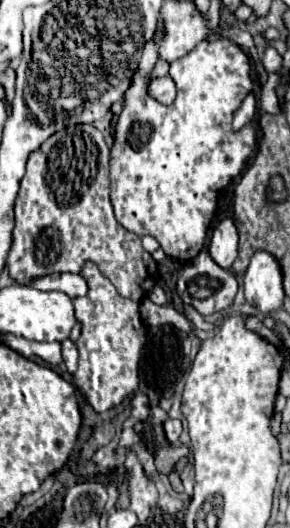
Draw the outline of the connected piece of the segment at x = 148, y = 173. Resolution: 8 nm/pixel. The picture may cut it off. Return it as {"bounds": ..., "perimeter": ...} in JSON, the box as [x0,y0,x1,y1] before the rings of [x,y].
{"bounds":[110,29,256,263],"perimeter":[[[160,29],[154,37],[144,45],[136,75],[126,91],[126,103],[122,113],[118,115],[118,123],[114,129],[114,147],[110,157],[110,195],[114,205],[116,219],[138,237],[152,235],[162,251],[180,263],[192,261],[206,241],[206,231],[214,219],[218,193],[242,173],[244,163],[254,155],[256,147],[256,131],[252,125],[246,125],[246,133],[234,133],[230,123],[244,101],[244,97],[252,91],[250,81],[250,61],[240,51],[236,43],[230,39],[214,39],[198,43],[188,55],[170,63],[170,77],[176,83],[178,95],[172,105],[162,105],[148,95],[150,73],[158,61],[156,43],[160,43]]]}

